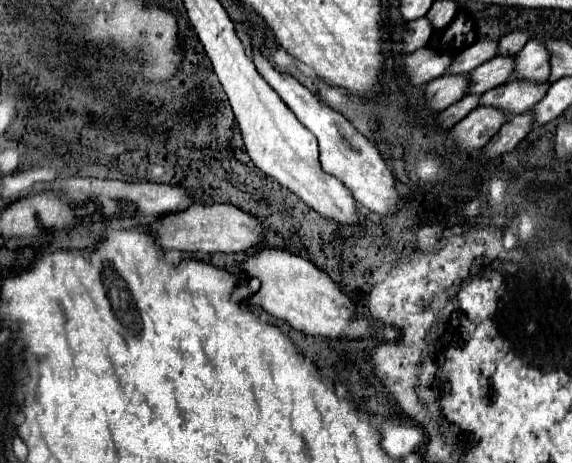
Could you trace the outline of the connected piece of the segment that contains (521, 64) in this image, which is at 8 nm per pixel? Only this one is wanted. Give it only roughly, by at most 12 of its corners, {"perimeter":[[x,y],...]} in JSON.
{"perimeter":[[532,38],[516,54],[516,80],[548,80],[548,50]]}

